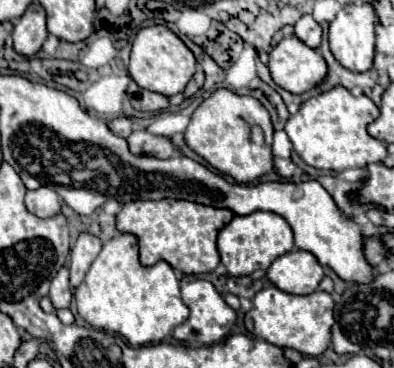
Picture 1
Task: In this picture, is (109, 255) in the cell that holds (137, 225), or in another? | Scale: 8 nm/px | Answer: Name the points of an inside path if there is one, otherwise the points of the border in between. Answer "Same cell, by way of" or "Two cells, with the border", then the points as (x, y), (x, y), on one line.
Two cells, with the border (119, 233), (132, 234), (132, 236), (136, 237), (139, 259), (144, 266), (153, 266), (158, 262), (164, 261), (168, 262), (179, 274)

